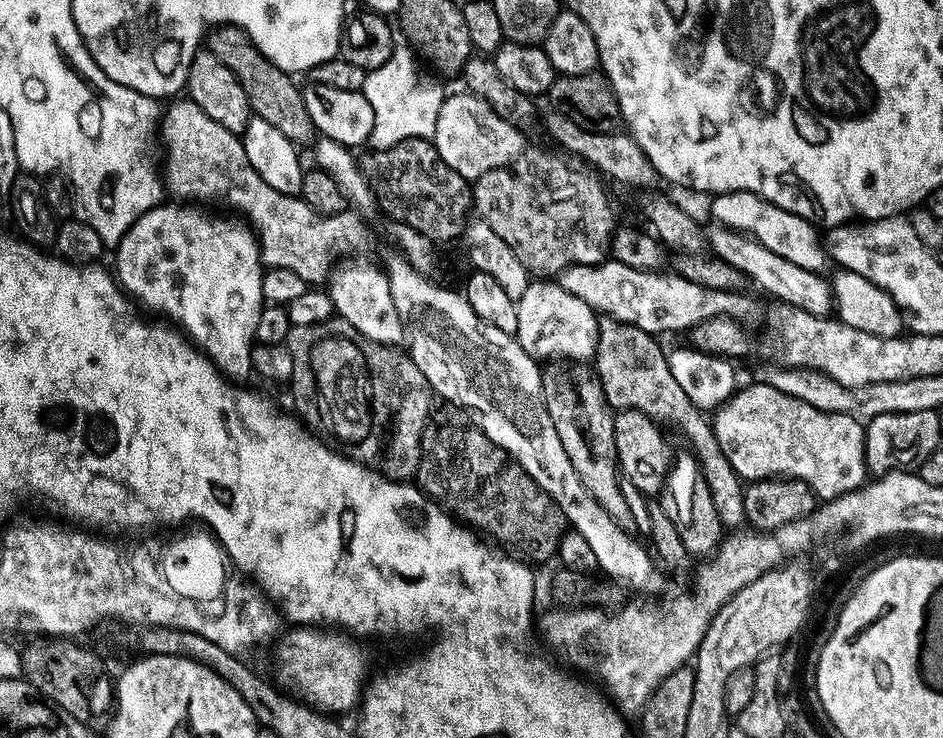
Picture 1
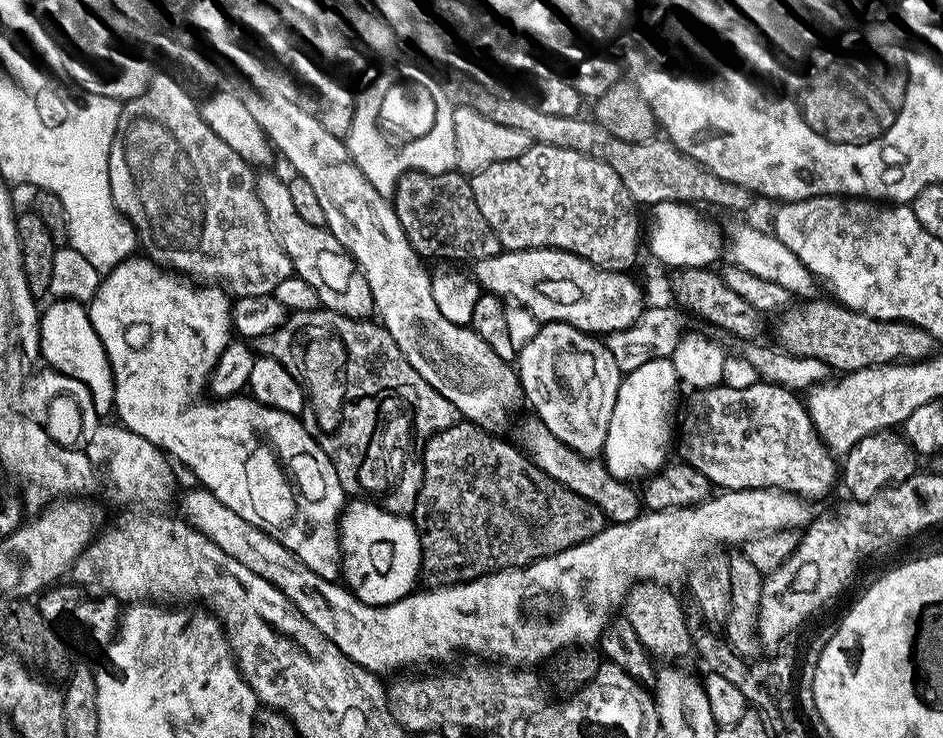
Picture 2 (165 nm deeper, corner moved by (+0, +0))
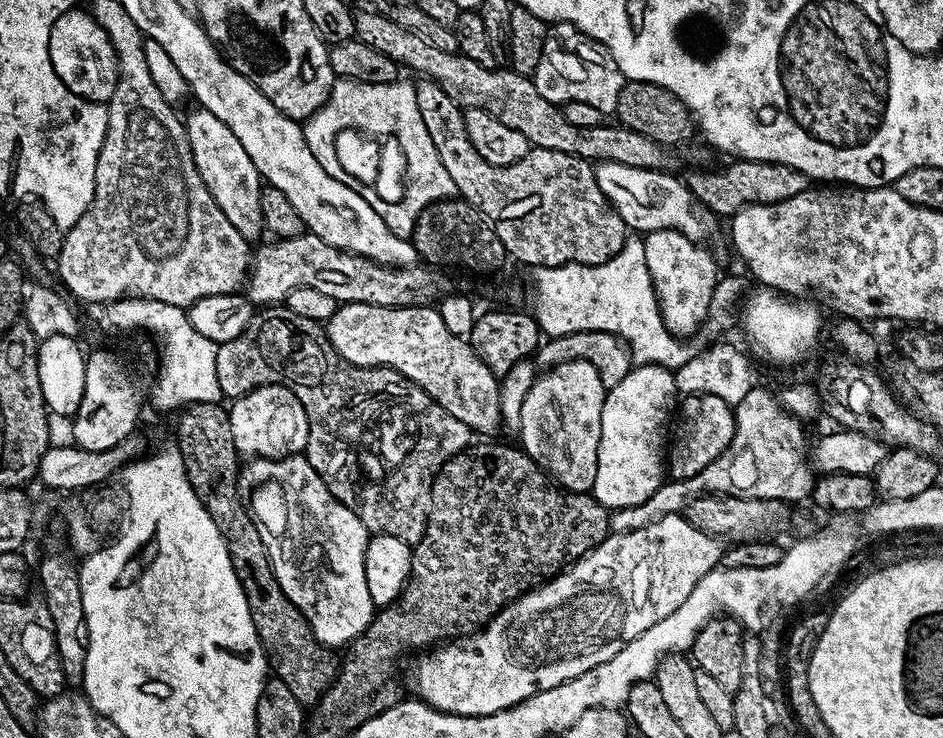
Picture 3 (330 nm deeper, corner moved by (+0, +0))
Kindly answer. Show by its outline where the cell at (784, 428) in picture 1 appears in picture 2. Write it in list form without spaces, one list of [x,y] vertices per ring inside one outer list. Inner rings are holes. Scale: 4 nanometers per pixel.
[[[757,382],[754,386],[746,386],[746,390],[734,390],[733,388],[726,388],[717,386],[714,388],[699,388],[693,389],[688,395],[689,398],[686,406],[682,408],[680,416],[680,423],[678,426],[678,437],[676,440],[676,451],[678,450],[679,459],[690,466],[694,466],[699,473],[706,475],[709,485],[715,486],[720,490],[731,490],[737,492],[738,490],[746,490],[747,488],[775,488],[778,492],[793,492],[796,496],[803,496],[805,500],[815,501],[815,496],[824,496],[832,487],[837,487],[838,484],[838,464],[834,461],[833,453],[829,452],[825,446],[824,441],[816,433],[816,428],[812,424],[812,420],[808,417],[808,410],[805,405],[795,397],[797,396],[793,391],[778,386],[777,384],[765,384]]]

